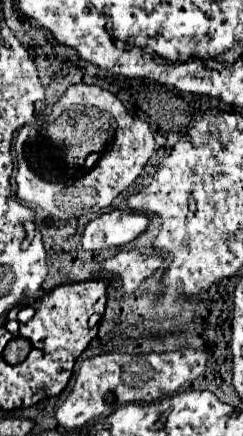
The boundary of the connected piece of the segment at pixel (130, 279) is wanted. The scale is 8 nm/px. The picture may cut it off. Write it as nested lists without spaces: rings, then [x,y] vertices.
[[[120,251],[118,255],[104,261],[104,269],[110,271],[112,275],[120,277],[122,289],[126,293],[132,293],[160,265],[162,265],[160,257],[156,257],[156,255],[140,255],[136,251]]]

